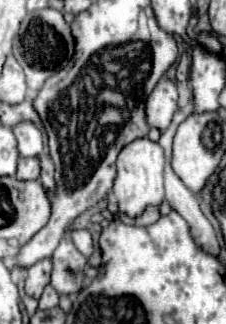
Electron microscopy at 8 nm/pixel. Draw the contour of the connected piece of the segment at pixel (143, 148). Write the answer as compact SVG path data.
M141 137L125 145L117 157L117 177L113 183L113 193L119 201L119 211L129 217L139 217L147 205L161 205L163 201L163 167L165 167L165 153L163 147L149 137Z

